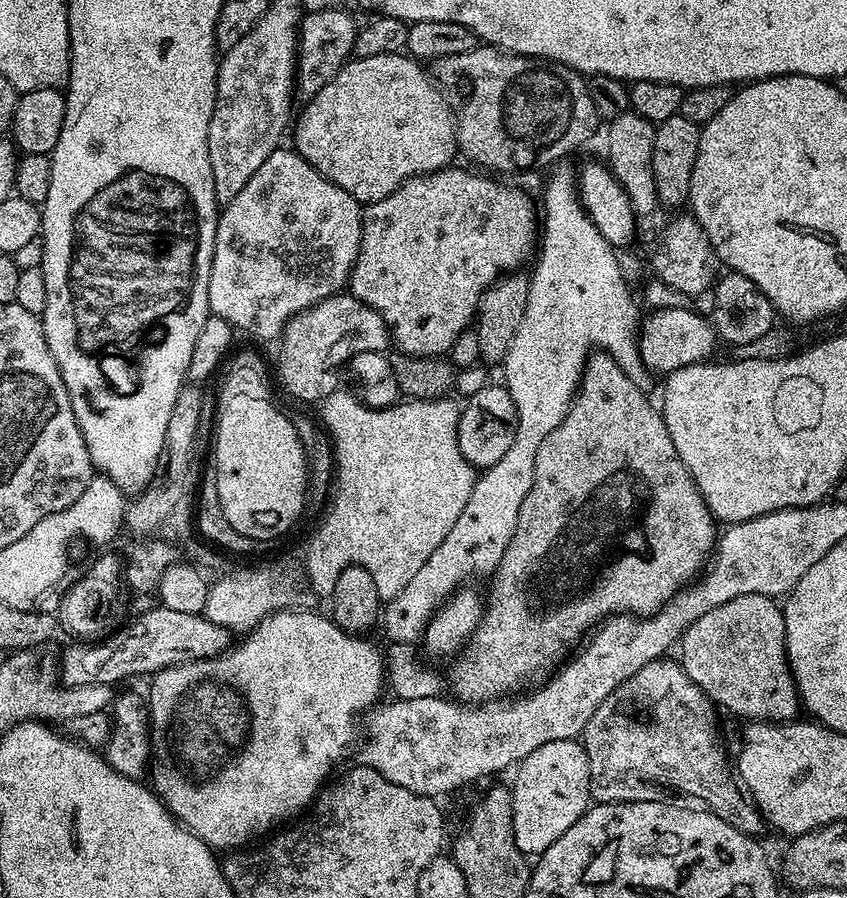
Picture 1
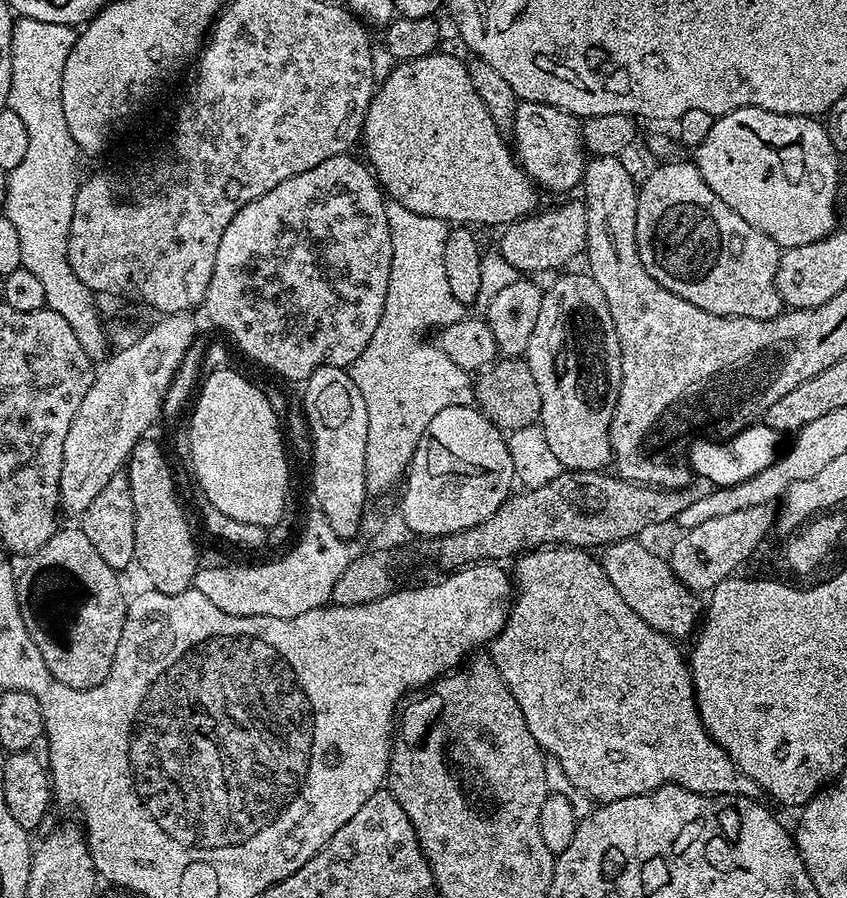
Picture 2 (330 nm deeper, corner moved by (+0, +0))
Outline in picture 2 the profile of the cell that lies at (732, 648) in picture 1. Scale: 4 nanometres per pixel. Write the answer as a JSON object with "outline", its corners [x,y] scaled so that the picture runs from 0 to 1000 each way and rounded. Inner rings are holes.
{"outline":[[[754,600],[731,601],[712,611],[713,619],[707,620],[710,633],[715,644],[720,644],[720,653],[734,661],[739,675],[758,688],[772,702],[784,708],[791,708],[799,715],[808,715],[812,707],[816,709],[823,703],[829,690],[829,673],[824,669],[823,660],[811,655],[797,641],[790,625],[769,615]]]}

